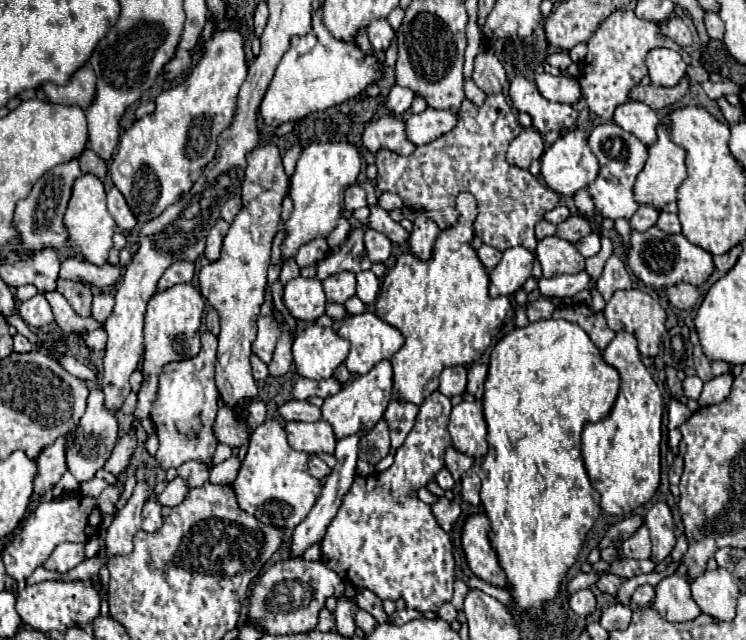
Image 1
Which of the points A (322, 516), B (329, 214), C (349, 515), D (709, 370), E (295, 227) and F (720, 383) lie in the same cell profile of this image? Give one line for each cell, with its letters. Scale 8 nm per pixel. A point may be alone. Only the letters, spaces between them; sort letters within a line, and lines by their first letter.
A
B E
C
D
F

